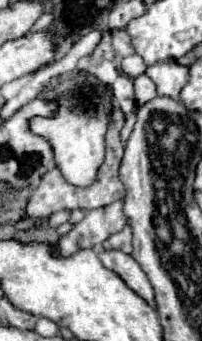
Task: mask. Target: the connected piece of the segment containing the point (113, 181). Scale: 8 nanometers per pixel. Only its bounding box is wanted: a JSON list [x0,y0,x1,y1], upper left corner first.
[26,112,124,218]

